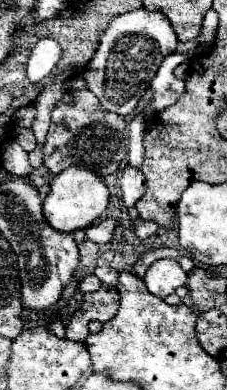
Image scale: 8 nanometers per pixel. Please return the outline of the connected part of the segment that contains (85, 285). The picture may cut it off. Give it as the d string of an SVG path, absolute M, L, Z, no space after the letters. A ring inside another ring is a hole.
M92 273L92 275L84 275L78 287L80 287L82 293L94 293L94 291L98 291L102 287L102 281Z

